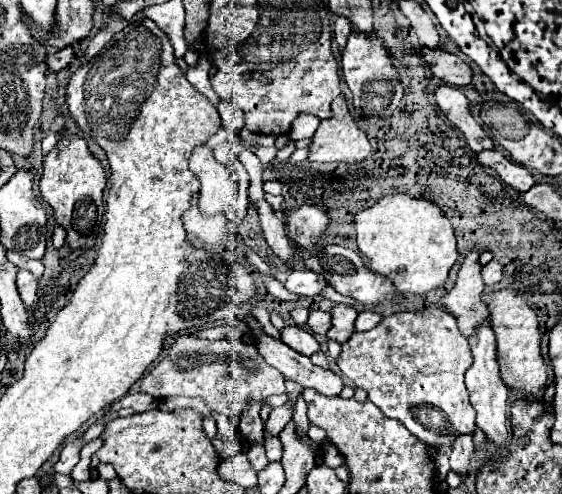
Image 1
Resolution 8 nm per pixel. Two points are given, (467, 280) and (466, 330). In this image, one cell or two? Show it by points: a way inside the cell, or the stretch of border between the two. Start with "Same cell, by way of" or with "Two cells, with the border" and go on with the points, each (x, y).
Same cell, by way of (461, 306)

